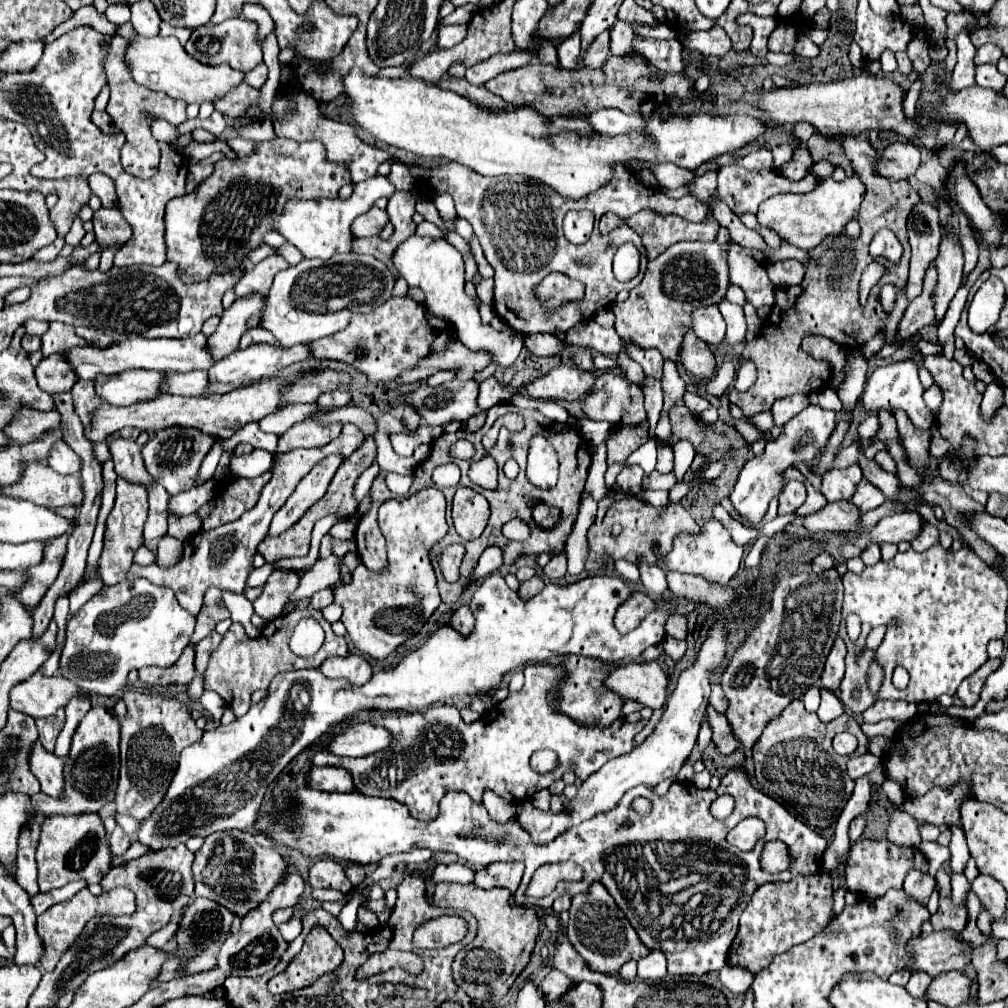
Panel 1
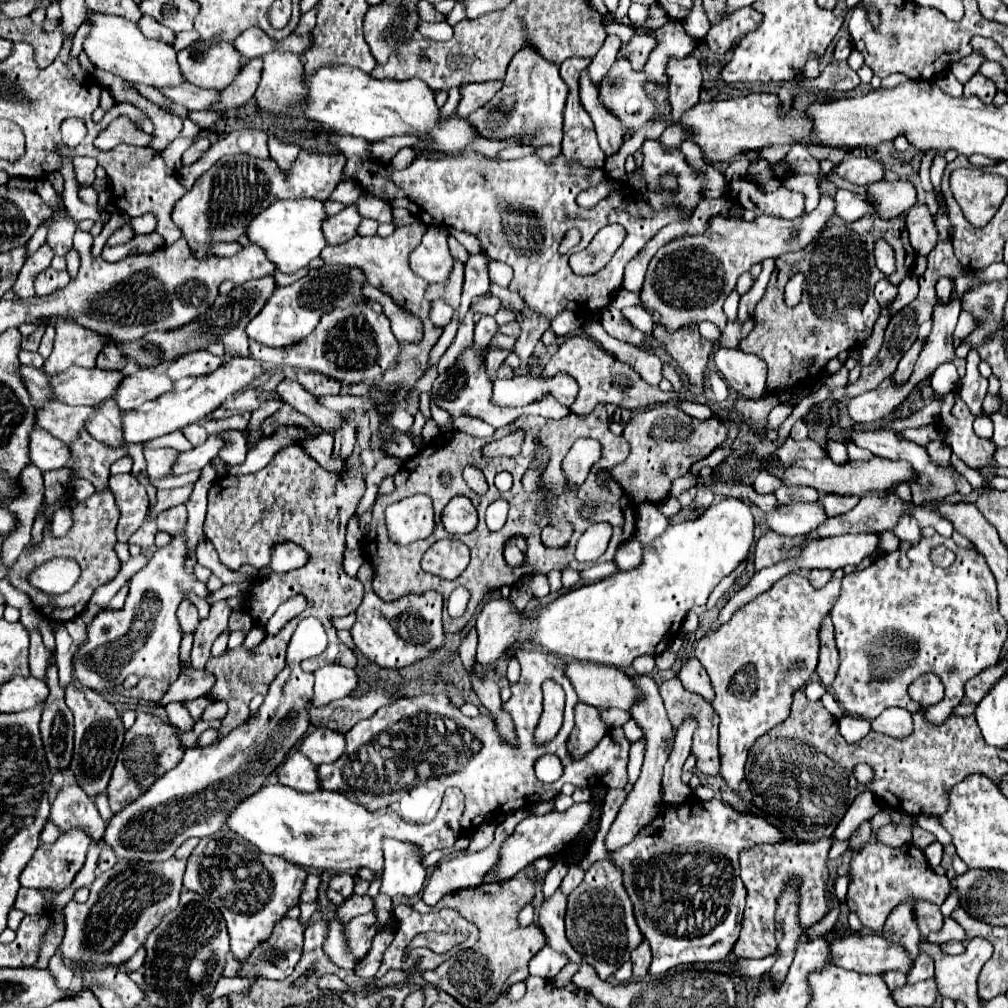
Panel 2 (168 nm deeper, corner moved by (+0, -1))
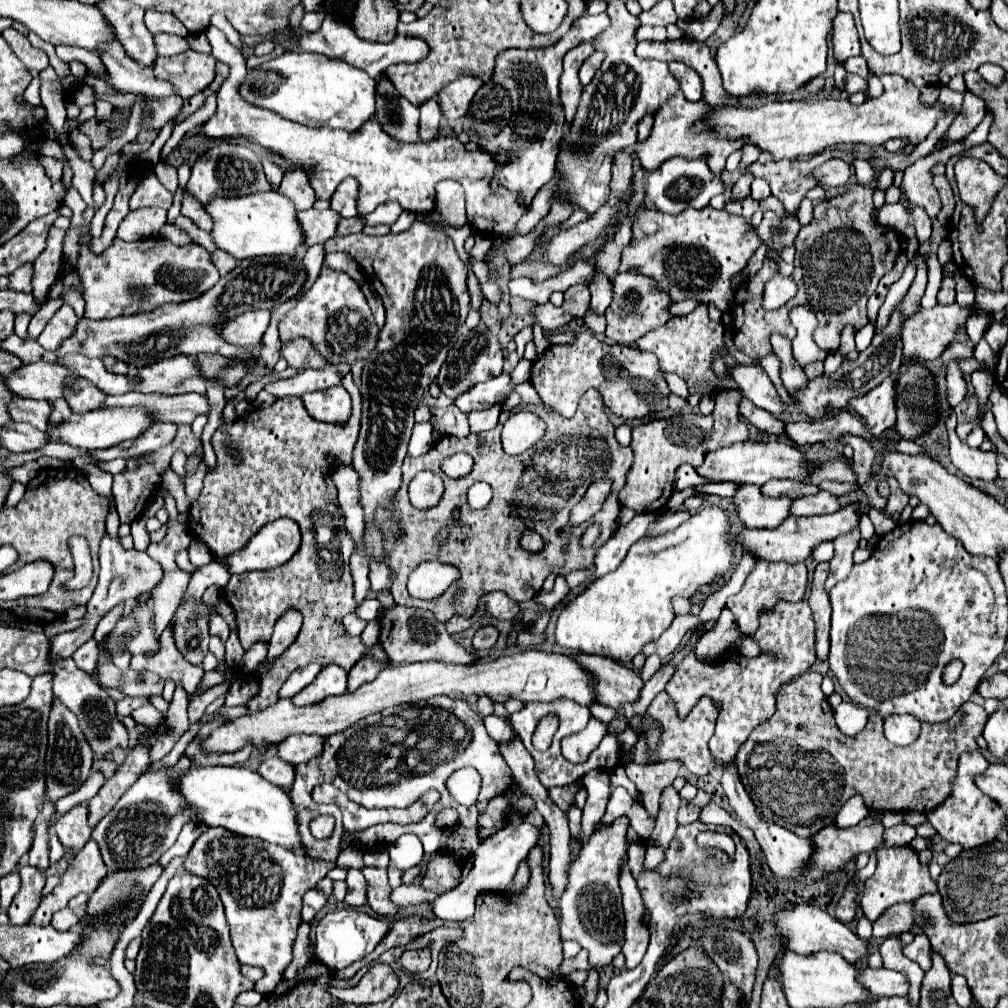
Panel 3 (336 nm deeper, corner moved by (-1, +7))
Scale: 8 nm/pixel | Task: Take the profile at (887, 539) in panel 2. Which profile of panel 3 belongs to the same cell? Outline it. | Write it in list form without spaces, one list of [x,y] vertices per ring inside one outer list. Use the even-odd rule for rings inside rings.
[[[871,508],[867,514],[869,514],[869,518],[871,518],[873,526],[875,526],[875,534],[877,534],[877,536],[883,536],[883,534],[891,532],[891,530],[897,526],[895,520],[891,520],[889,516],[883,516],[883,512],[879,512],[879,510],[875,510],[875,508]]]

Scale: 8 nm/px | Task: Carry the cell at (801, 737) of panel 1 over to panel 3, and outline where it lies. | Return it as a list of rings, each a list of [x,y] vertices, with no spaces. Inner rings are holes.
[[[809,670],[791,684],[785,684],[783,690],[777,696],[777,712],[763,724],[759,724],[753,734],[749,736],[747,744],[743,744],[737,752],[737,766],[739,766],[739,776],[743,780],[743,786],[747,788],[751,800],[757,806],[757,812],[765,818],[771,820],[799,838],[813,838],[815,832],[823,830],[825,826],[835,822],[837,812],[841,806],[855,794],[861,794],[865,798],[865,804],[869,810],[895,810],[895,812],[929,812],[945,800],[949,794],[951,780],[955,778],[957,762],[963,752],[975,752],[981,750],[977,744],[977,738],[981,736],[981,720],[987,718],[987,712],[983,706],[975,702],[965,702],[955,716],[951,716],[945,722],[939,724],[923,724],[921,726],[921,736],[909,744],[909,746],[893,746],[885,736],[883,736],[883,726],[879,714],[869,716],[869,724],[865,726],[863,732],[859,732],[855,738],[845,736],[839,732],[835,720],[833,720],[833,710],[831,704],[827,702],[827,696],[821,690],[821,680],[823,676],[815,670]],[[775,766],[789,768],[791,776],[783,780],[783,788],[787,792],[775,792]]]

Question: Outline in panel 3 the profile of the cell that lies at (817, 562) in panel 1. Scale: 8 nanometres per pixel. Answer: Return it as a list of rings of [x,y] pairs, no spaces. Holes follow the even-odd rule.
[[[827,562],[817,564],[813,582],[811,582],[811,594],[809,594],[809,606],[815,618],[815,650],[817,650],[819,660],[827,660],[827,652],[829,652],[831,604],[829,604],[829,594],[823,588],[827,574],[829,574],[829,564]]]

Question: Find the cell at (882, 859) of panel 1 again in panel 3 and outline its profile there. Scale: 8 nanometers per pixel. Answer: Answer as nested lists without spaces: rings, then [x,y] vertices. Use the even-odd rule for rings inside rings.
[[[883,846],[875,850],[877,870],[865,882],[861,892],[861,910],[869,922],[875,922],[889,906],[899,902],[911,902],[919,896],[937,892],[937,882],[929,876],[929,864],[919,862],[919,854],[911,846]]]

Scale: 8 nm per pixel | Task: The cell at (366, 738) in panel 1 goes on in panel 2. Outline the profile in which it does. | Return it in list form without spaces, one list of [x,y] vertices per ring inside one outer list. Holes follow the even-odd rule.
[[[316,728],[300,740],[298,752],[304,754],[314,766],[320,766],[338,760],[342,748],[344,748],[344,734],[330,732],[328,728]]]

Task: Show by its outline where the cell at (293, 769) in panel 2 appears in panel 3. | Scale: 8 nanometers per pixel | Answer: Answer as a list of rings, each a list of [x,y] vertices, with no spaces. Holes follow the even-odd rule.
[[[269,754],[259,764],[259,774],[265,780],[271,780],[273,784],[279,784],[281,788],[291,788],[295,782],[295,766],[287,764],[285,760],[279,760],[279,756]]]

